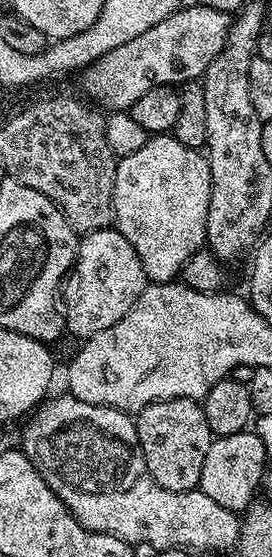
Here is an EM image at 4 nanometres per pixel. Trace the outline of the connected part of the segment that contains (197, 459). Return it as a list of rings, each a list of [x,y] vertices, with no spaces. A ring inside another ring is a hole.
[[[186,397],[154,401],[136,414],[136,424],[140,451],[144,451],[144,463],[148,463],[152,479],[173,493],[197,489],[200,471],[204,467],[204,455],[208,455],[212,440],[208,419],[201,404]]]

